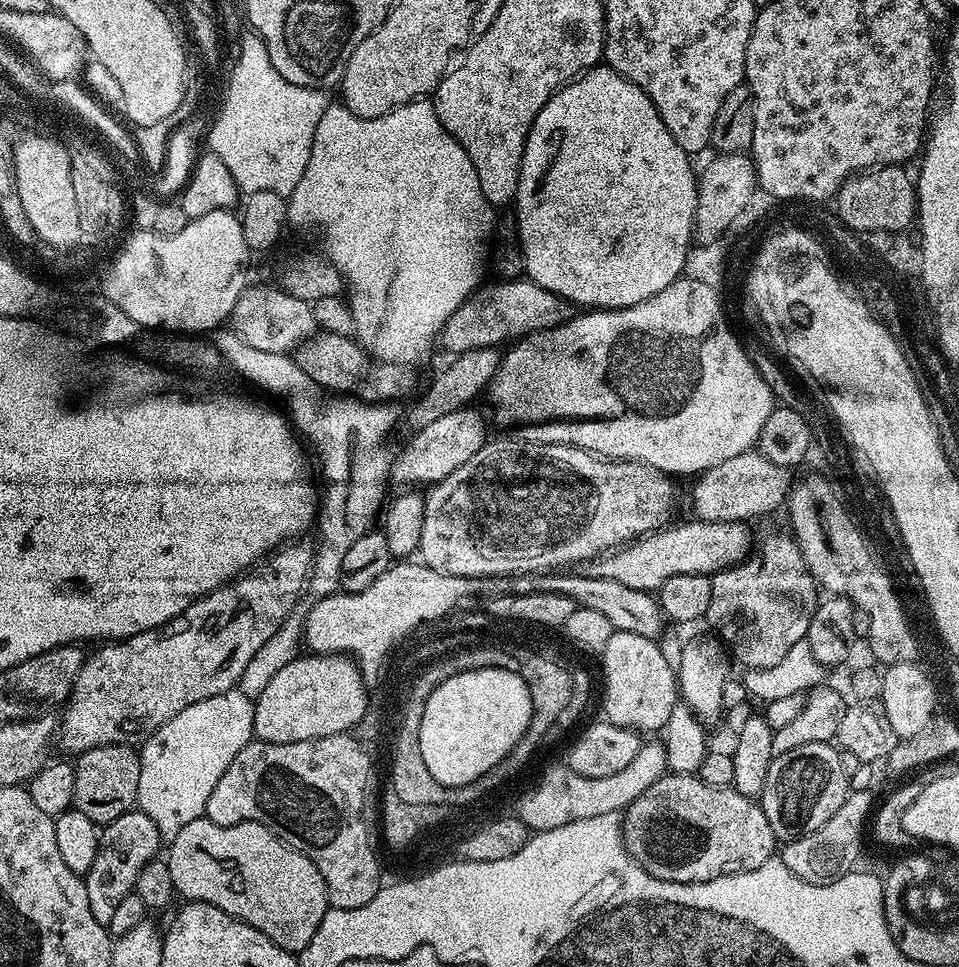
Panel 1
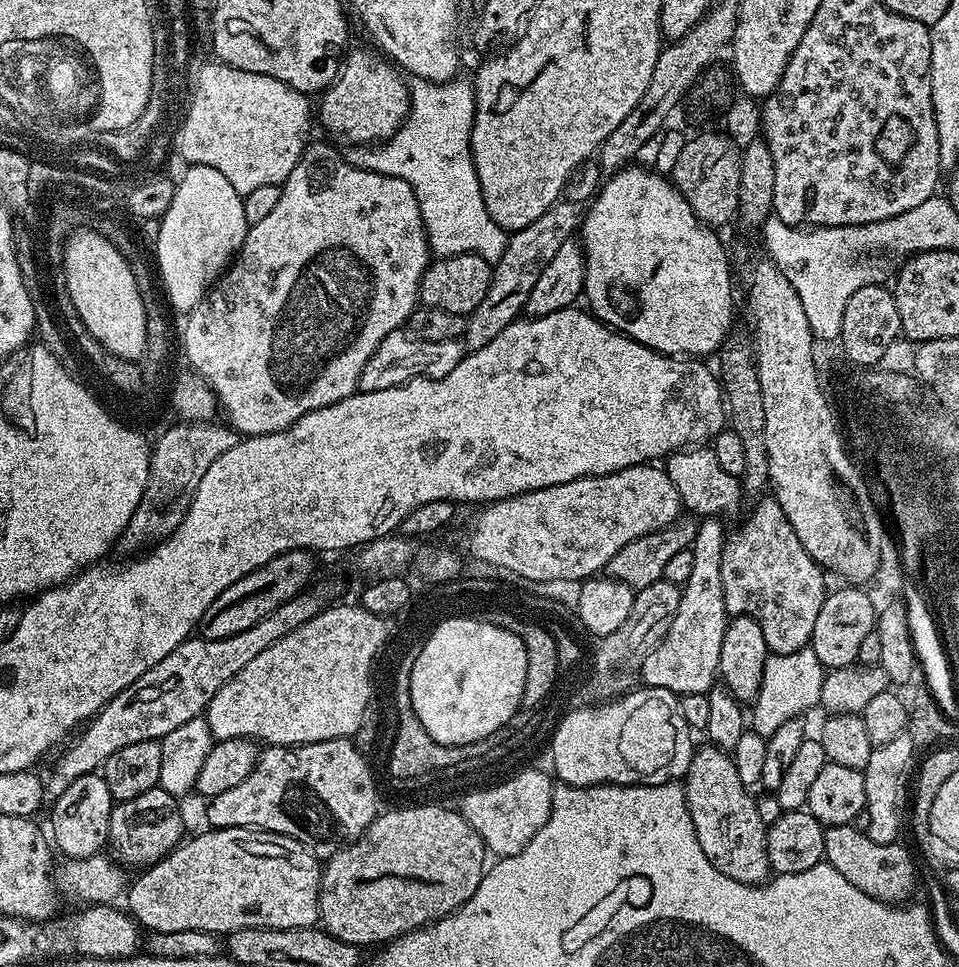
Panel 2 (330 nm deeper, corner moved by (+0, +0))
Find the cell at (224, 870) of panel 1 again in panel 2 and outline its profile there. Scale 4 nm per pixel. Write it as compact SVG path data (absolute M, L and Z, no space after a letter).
M212 828L201 836L185 839L173 852L162 857L158 863L145 867L139 873L136 881L131 881L126 892L128 900L127 911L131 913L134 920L141 929L148 932L173 932L174 930L202 930L203 932L214 932L227 934L246 930L247 928L311 928L320 918L320 874L322 864L317 857L313 856L307 848L304 848L294 838L283 836L277 832L262 832L259 828Z

